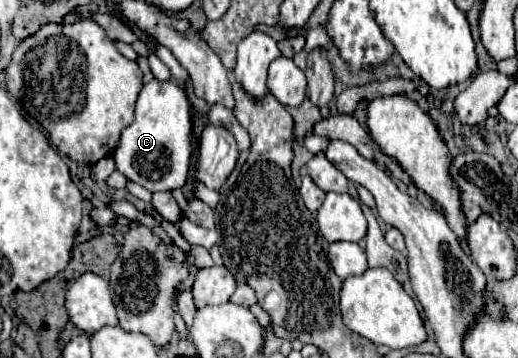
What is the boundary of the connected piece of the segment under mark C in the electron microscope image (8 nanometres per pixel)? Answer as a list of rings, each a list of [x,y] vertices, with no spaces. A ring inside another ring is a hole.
[[[148,81],[136,101],[136,117],[120,133],[114,149],[116,169],[152,193],[182,189],[190,165],[190,129],[190,103],[184,89],[174,81]]]

